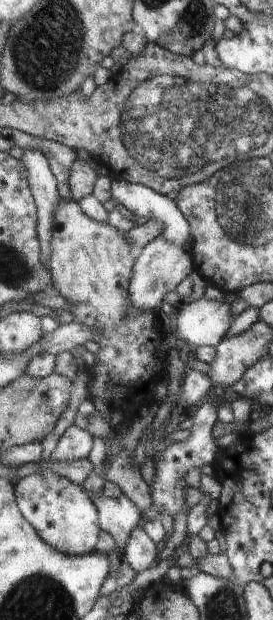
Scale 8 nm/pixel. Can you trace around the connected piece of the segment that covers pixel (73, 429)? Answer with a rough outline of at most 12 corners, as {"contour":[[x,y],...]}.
{"contour":[[73,424],[51,455],[53,461],[87,459],[95,449],[89,429]]}

